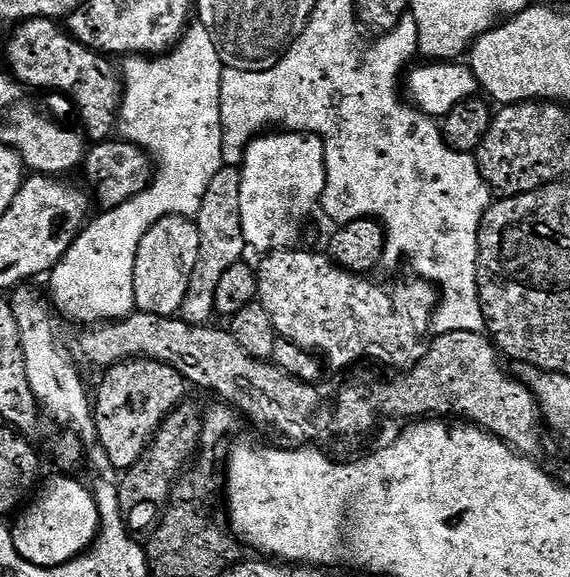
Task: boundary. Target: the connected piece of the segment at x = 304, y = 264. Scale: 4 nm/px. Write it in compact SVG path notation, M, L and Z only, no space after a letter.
M295 251L269 252L260 259L263 261L257 264L258 303L263 305L265 314L269 314L276 333L282 339L301 346L307 352L318 354L325 364L327 359L331 368L350 369L351 352L347 352L347 336L351 336L351 332L363 332L363 336L367 336L367 316L395 316L391 292L374 284L366 275L347 272L326 255L323 257L315 252Z

